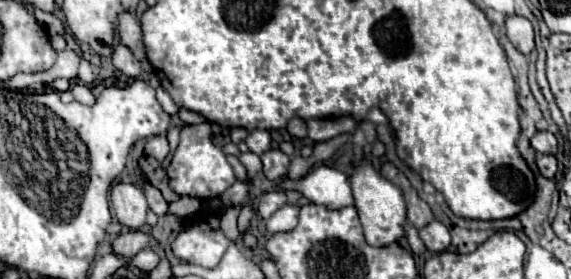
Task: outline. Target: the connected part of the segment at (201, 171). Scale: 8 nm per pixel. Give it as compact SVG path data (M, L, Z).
M208 122L196 124L196 126L184 126L180 132L180 144L172 156L170 168L168 168L168 178L170 178L170 188L176 194L186 194L194 198L216 198L224 190L228 190L234 182L234 170L226 160L226 154L216 148L210 140L212 128Z

